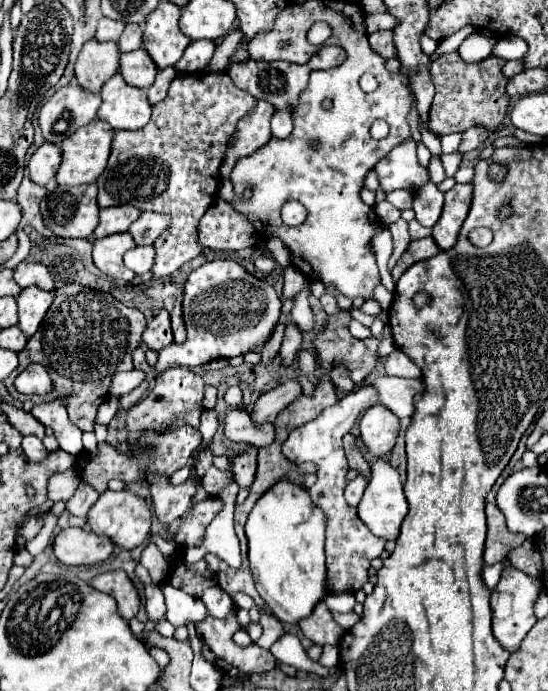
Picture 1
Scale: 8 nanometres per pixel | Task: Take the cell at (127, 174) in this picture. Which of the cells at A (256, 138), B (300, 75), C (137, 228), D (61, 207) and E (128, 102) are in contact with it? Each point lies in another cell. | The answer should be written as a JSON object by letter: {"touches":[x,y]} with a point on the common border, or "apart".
{"A":{"touches":[231,138]},"B":{"touches":[248,93]},"C":{"touches":[163,213]},"D":{"touches":[97,195]},"E":{"touches":[139,128]}}

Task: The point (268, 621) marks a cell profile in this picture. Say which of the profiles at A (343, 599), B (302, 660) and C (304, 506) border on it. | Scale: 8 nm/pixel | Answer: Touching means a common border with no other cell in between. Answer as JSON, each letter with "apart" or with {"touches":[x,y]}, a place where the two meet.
{"A":"apart","B":{"touches":[276,640]},"C":{"touches":[277,618]}}

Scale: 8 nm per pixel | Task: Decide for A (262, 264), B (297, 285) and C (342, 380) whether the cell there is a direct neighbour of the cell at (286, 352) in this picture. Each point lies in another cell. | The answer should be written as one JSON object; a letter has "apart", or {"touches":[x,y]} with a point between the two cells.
{"A":"apart","B":"apart","C":"apart"}

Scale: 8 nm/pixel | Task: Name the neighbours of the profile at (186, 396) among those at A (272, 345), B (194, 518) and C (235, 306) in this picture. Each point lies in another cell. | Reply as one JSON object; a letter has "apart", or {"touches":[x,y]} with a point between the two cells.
{"A":"apart","B":"apart","C":{"touches":[176,365]}}

